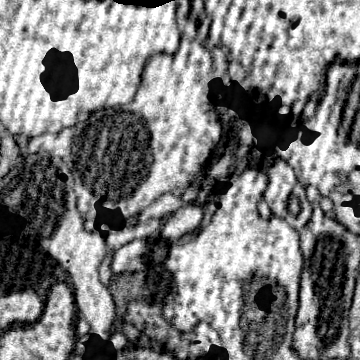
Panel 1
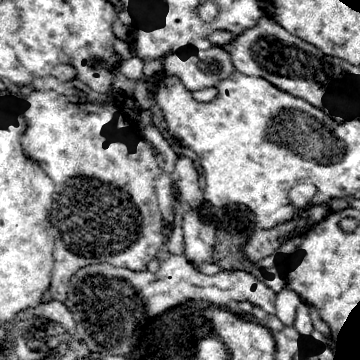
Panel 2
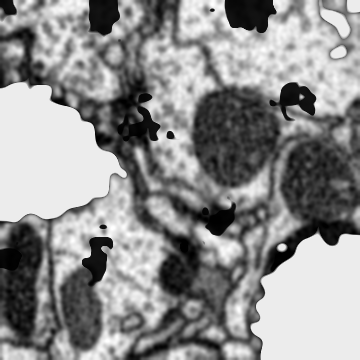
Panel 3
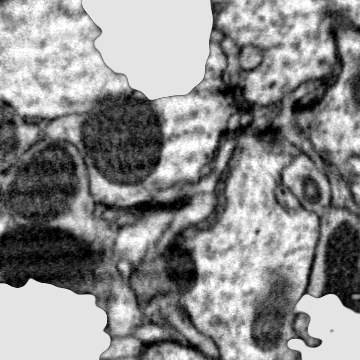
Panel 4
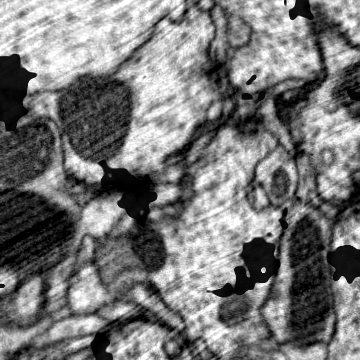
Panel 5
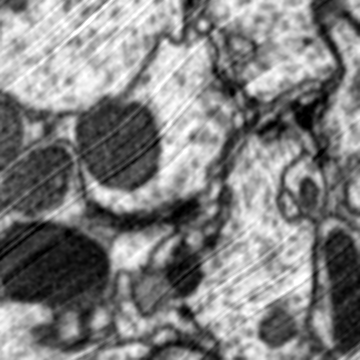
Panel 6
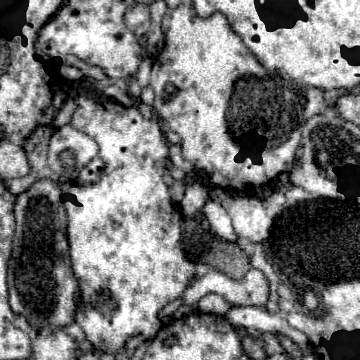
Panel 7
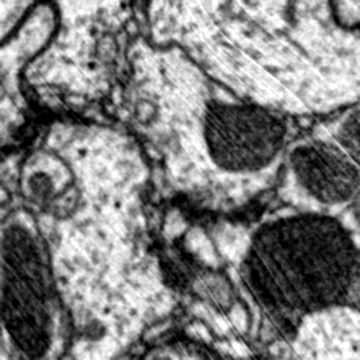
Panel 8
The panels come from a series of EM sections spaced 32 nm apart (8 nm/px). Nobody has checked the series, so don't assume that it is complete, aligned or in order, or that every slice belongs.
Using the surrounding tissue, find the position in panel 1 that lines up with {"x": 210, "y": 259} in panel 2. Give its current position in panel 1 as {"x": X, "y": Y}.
{"x": 114, "y": 276}

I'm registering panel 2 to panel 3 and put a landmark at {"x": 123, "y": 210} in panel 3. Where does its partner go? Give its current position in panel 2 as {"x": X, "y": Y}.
{"x": 201, "y": 143}

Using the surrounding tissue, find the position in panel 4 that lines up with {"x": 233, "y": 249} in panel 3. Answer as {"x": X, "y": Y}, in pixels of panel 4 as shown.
{"x": 129, "y": 239}

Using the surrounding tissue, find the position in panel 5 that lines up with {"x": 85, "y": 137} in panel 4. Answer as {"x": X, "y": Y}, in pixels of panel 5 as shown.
{"x": 63, "y": 114}

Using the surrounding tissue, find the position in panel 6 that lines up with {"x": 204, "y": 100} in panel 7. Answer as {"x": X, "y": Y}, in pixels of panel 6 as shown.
{"x": 181, "y": 129}

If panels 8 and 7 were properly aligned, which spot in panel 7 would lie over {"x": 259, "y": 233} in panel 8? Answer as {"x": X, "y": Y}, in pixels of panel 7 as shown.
{"x": 276, "y": 215}

